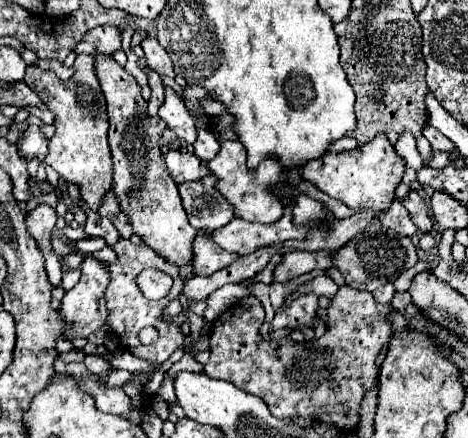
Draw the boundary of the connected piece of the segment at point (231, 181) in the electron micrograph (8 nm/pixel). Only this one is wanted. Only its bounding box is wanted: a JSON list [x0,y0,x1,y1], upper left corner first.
[207,141,283,223]

